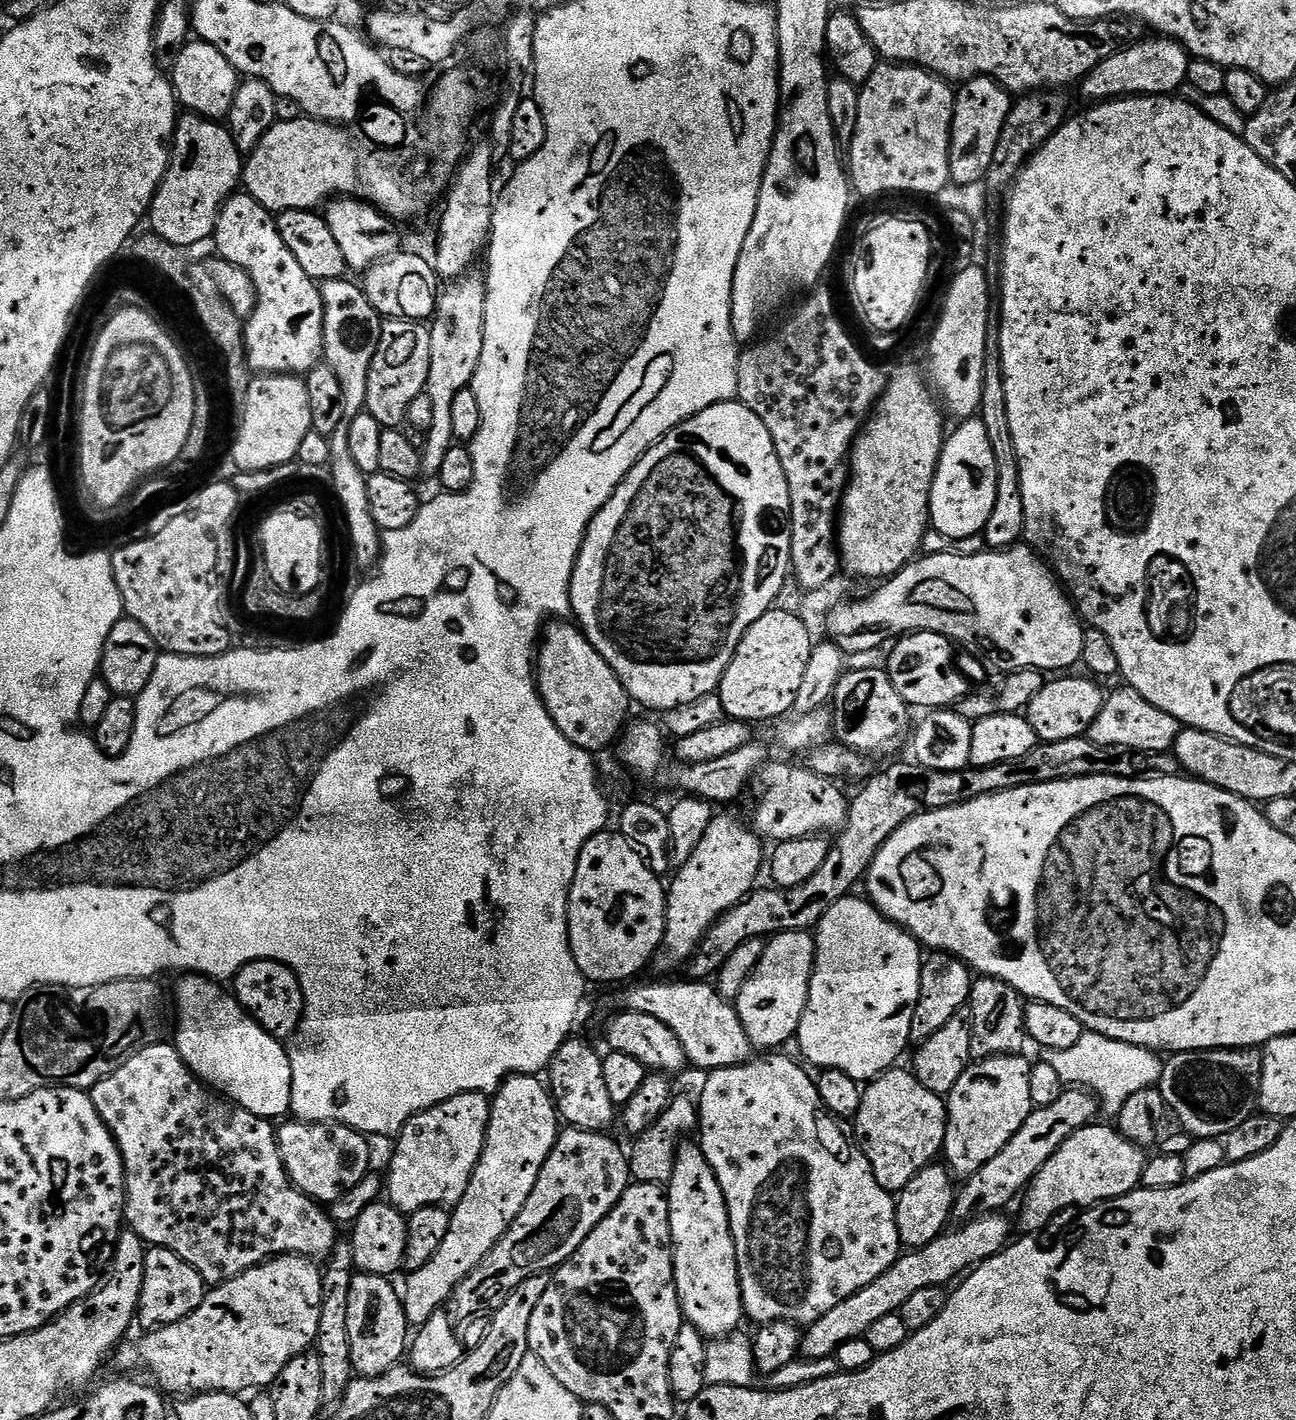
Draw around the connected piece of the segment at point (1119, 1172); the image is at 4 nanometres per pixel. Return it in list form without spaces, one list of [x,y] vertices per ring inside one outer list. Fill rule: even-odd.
[[[1093,1122],[1070,1134],[1070,1138],[1058,1146],[1054,1158],[1050,1158],[1050,1162],[1038,1170],[1022,1196],[1021,1233],[1040,1234],[1055,1218],[1056,1212],[1064,1212],[1067,1208],[1087,1210],[1094,1204],[1125,1196],[1127,1192],[1134,1192],[1141,1187],[1145,1149],[1131,1144],[1115,1127],[1107,1128],[1100,1123]]]

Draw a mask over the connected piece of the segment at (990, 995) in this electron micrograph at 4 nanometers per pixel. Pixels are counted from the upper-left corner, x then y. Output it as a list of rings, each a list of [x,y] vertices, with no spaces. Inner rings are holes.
[[[993,976],[973,979],[972,993],[966,1005],[972,1017],[970,1050],[973,1061],[989,1060],[991,1056],[1015,1056],[1025,1051],[1025,1007],[1025,997],[1015,992],[1006,982],[995,980]]]

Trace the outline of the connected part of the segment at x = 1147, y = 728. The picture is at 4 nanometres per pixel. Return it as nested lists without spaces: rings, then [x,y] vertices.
[[[1120,686],[1117,692],[1109,691],[1104,697],[1104,705],[1088,727],[1089,740],[1098,742],[1098,746],[1130,746],[1130,750],[1150,750],[1151,752],[1172,752],[1176,747],[1176,739],[1182,731],[1182,725],[1166,710],[1158,710],[1142,694],[1132,688]]]

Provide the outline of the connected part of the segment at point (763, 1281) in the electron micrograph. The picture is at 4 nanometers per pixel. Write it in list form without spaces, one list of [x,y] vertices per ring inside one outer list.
[[[764,1054],[759,1058],[747,1060],[745,1064],[739,1064],[733,1068],[723,1068],[722,1070],[714,1070],[707,1073],[703,1078],[704,1089],[698,1095],[698,1121],[700,1120],[700,1137],[698,1143],[700,1149],[706,1154],[706,1162],[710,1162],[710,1166],[714,1170],[714,1174],[718,1178],[718,1186],[722,1186],[722,1194],[726,1198],[726,1206],[728,1207],[728,1217],[730,1218],[730,1230],[734,1238],[734,1246],[736,1247],[736,1257],[738,1258],[738,1278],[742,1286],[742,1302],[744,1303],[745,1317],[750,1321],[756,1320],[757,1325],[769,1324],[775,1320],[788,1320],[791,1324],[807,1326],[812,1324],[818,1318],[822,1318],[822,1314],[826,1314],[830,1310],[834,1310],[834,1306],[838,1306],[838,1302],[846,1302],[846,1298],[850,1298],[850,1294],[858,1294],[858,1290],[862,1290],[866,1286],[870,1286],[870,1282],[874,1282],[882,1274],[886,1274],[886,1270],[890,1270],[890,1266],[895,1260],[900,1259],[902,1255],[902,1245],[898,1238],[898,1222],[896,1221],[896,1201],[893,1193],[885,1190],[882,1186],[878,1186],[878,1178],[874,1178],[874,1170],[870,1170],[870,1162],[866,1158],[866,1154],[862,1154],[859,1144],[851,1135],[844,1133],[845,1125],[841,1123],[837,1117],[826,1110],[826,1106],[822,1102],[822,1098],[816,1089],[815,1079],[810,1075],[807,1067],[799,1068],[794,1061],[788,1056],[780,1056],[784,1054]]]

